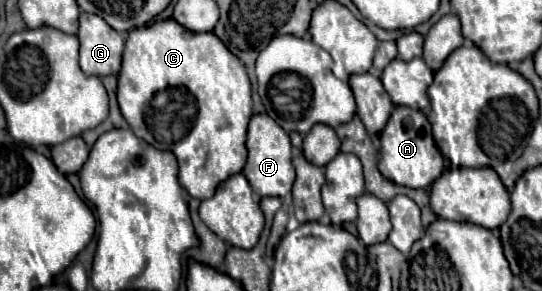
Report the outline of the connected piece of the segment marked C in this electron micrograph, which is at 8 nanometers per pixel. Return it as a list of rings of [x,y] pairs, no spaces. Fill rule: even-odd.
[[[176,20],[154,22],[130,30],[124,48],[122,70],[118,74],[118,104],[130,130],[156,146],[170,150],[178,160],[178,182],[192,198],[212,198],[216,186],[228,176],[242,172],[246,164],[246,130],[252,118],[252,92],[244,64],[216,38],[216,34],[196,34]]]

